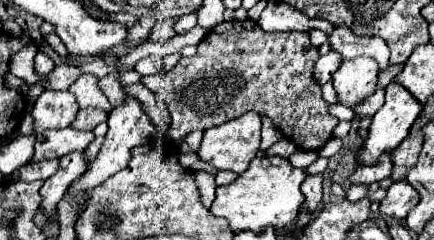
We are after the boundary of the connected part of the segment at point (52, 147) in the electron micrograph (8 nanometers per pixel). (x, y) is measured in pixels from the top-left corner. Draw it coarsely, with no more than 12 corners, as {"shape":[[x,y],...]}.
{"shape":[[74,127],[36,137],[32,161],[84,151],[94,133]]}

